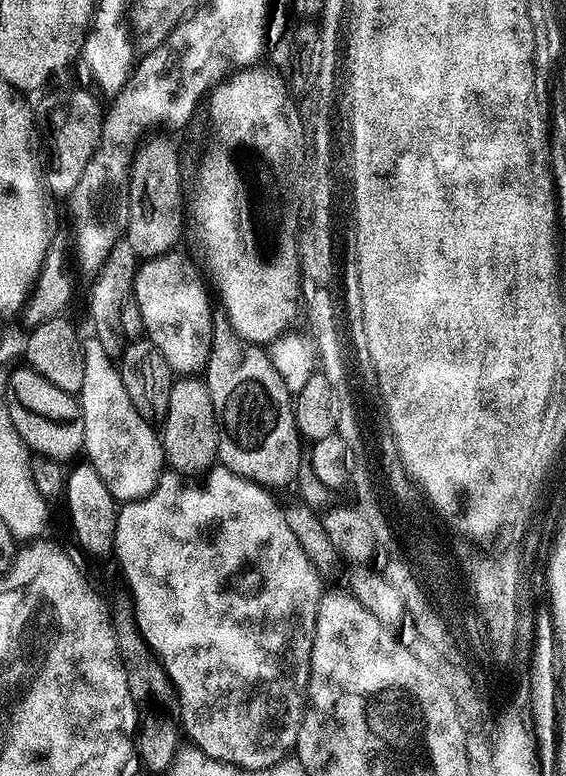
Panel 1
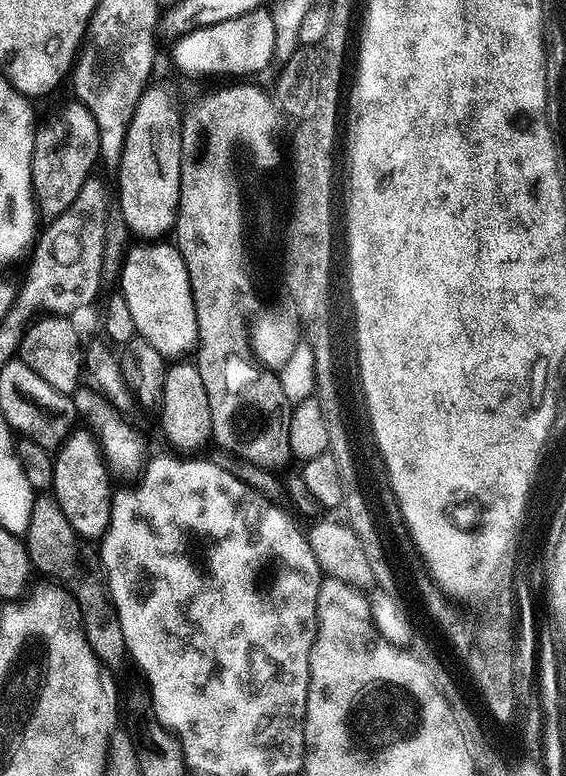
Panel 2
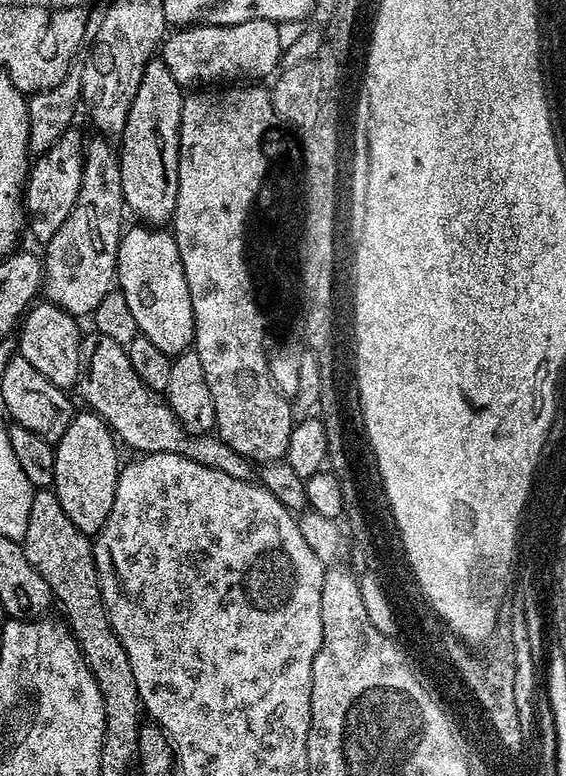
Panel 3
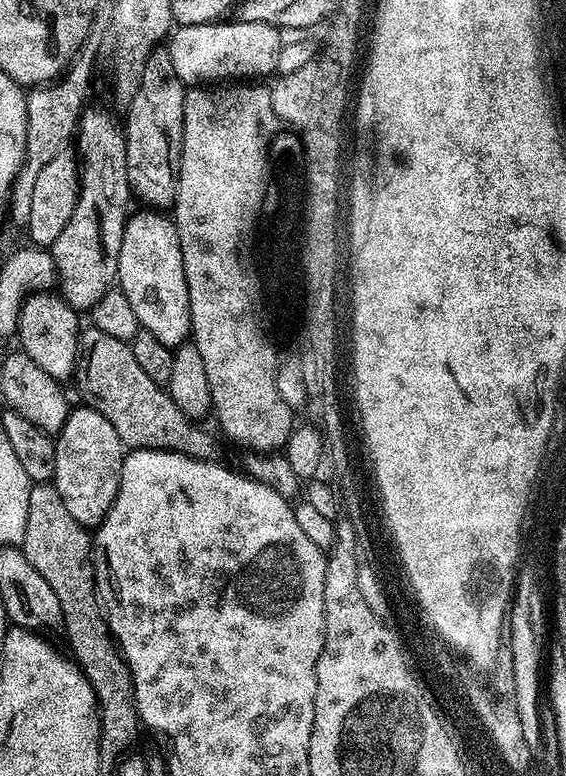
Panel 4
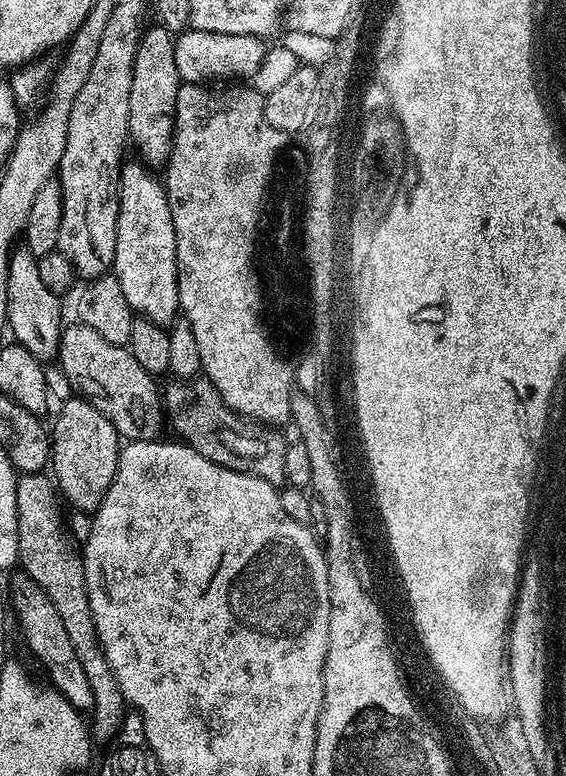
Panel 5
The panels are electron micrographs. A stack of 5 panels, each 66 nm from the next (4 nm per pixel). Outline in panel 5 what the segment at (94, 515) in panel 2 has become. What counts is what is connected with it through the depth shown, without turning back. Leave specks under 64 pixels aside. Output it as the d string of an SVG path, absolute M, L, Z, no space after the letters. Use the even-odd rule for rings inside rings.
M74 396L61 408L54 426L52 425L51 437L53 442L52 472L59 493L66 502L68 500L76 509L88 512L87 514L94 514L116 476L117 458L120 456L122 447L117 430L87 399Z

